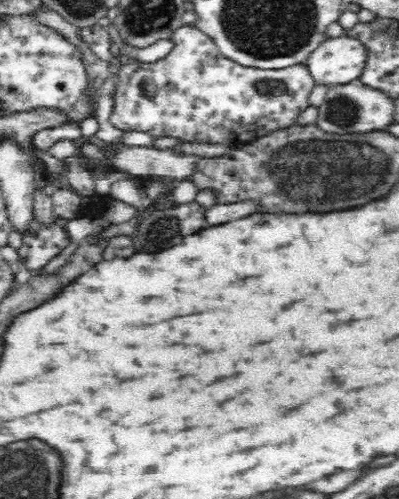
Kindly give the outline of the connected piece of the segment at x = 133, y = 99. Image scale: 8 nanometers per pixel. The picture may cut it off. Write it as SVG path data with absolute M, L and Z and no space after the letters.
M193 24L181 25L175 28L168 37L169 41L173 43L173 49L159 61L153 61L153 63L145 63L145 61L139 61L127 53L120 53L115 57L118 60L118 69L116 71L117 77L114 77L114 83L116 87L116 97L114 111L111 115L111 124L117 126L118 129L123 131L137 130L149 133L154 138L174 137L183 143L207 143L207 144L225 144L229 148L235 148L236 144L247 145L251 144L259 137L265 137L276 129L289 127L295 124L297 117L309 107L307 104L307 96L311 92L311 89L315 87L313 78L309 72L307 72L304 64L297 64L293 67L285 67L285 69L261 69L256 67L245 67L240 63L225 57L221 53L221 50L217 47L217 44L208 35L205 35L199 28L196 28Z

